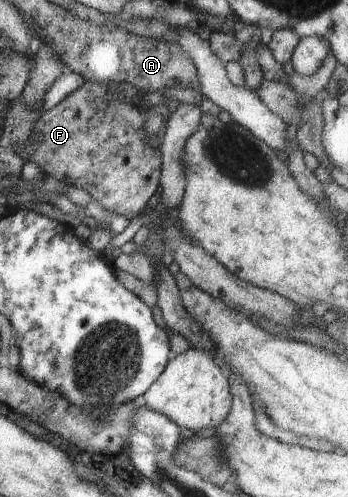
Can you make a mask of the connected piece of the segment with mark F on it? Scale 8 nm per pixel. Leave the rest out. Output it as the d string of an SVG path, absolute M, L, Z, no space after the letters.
M87 79L82 87L70 93L58 105L42 112L31 133L34 137L32 143L18 145L16 151L25 162L34 161L46 175L54 175L66 184L82 187L107 211L134 219L149 209L148 201L158 191L162 165L161 148L154 149L144 141L144 123L150 104L142 92L128 82L105 84Z

